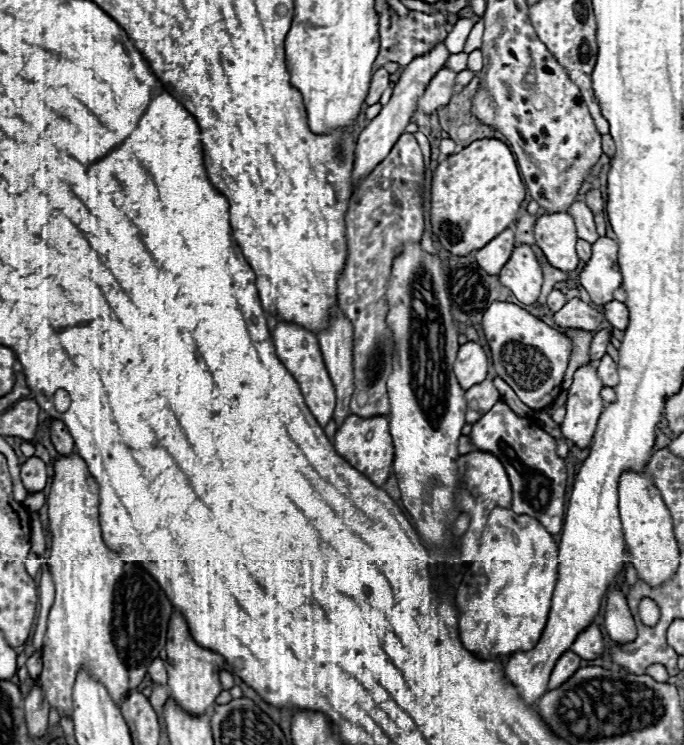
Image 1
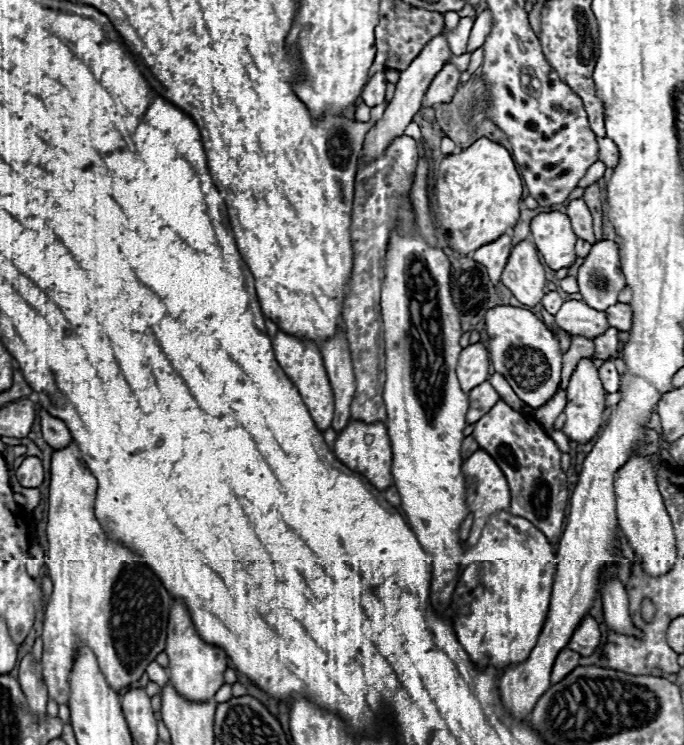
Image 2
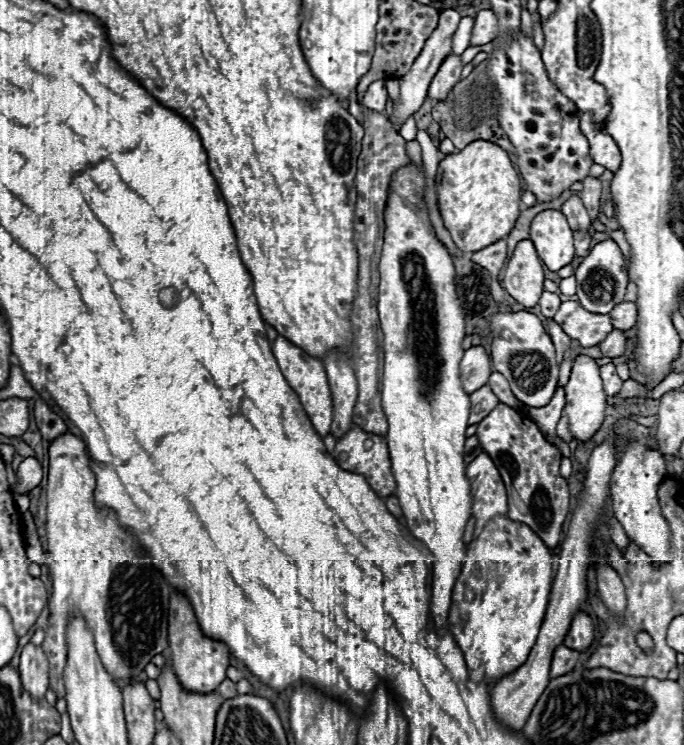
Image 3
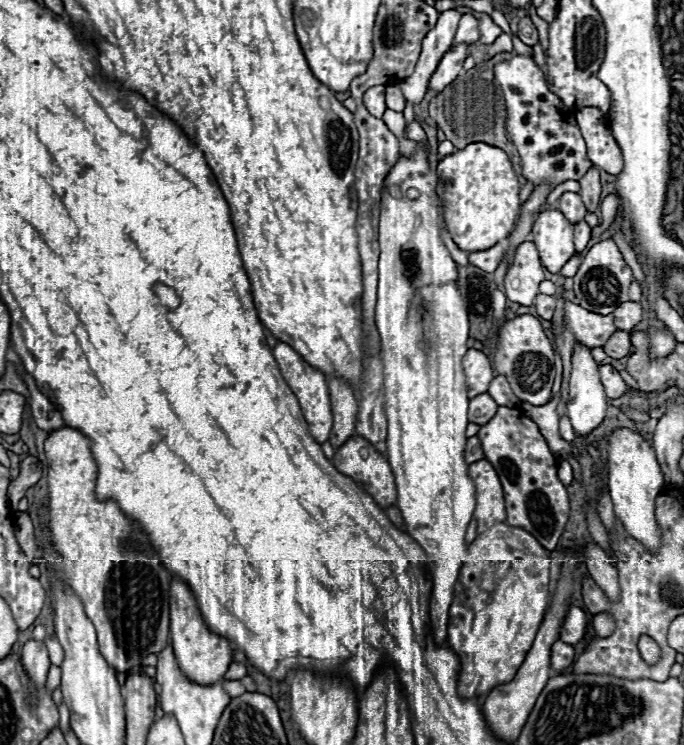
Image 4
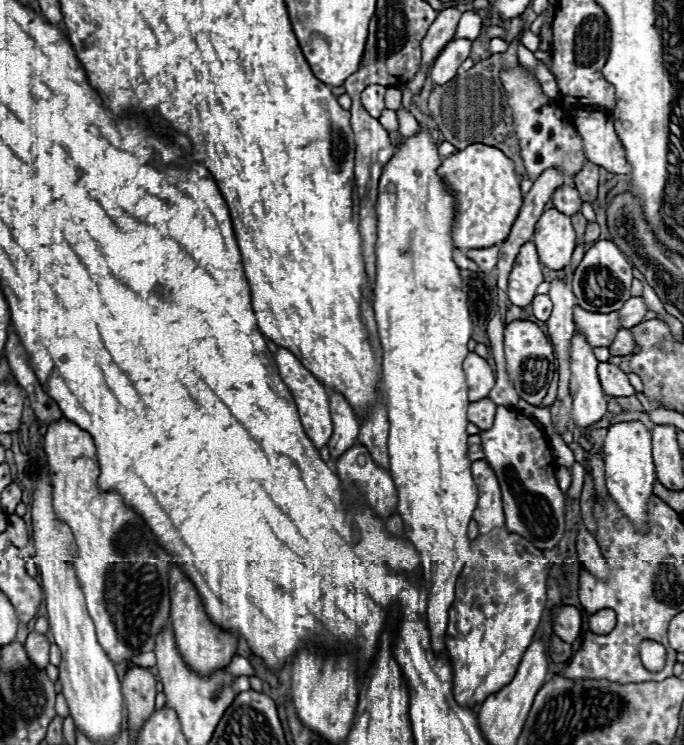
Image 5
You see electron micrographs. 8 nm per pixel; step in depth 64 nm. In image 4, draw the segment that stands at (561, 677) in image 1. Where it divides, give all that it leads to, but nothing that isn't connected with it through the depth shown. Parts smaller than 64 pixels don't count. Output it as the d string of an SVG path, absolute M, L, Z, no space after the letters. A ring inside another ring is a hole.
M560 640L554 642L552 644L552 670L560 672L560 670L568 668L572 662L574 662L574 648Z

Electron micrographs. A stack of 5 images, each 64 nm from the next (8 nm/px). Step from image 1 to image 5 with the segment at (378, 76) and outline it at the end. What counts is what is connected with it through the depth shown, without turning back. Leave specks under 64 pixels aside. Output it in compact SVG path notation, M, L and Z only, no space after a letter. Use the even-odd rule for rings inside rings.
M370 84L368 88L364 88L362 106L366 108L366 112L370 116L378 118L382 114L382 110L384 110L384 92L386 92L386 88L378 86L378 84Z

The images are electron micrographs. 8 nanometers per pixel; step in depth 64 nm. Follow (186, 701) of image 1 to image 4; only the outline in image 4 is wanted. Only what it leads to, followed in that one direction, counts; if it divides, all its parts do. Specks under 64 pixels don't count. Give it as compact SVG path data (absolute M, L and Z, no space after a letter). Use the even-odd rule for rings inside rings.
M174 580L170 586L170 642L180 664L180 670L190 682L208 686L222 680L224 672L232 662L232 644L214 632L208 632L200 610L196 608L196 598L182 580Z

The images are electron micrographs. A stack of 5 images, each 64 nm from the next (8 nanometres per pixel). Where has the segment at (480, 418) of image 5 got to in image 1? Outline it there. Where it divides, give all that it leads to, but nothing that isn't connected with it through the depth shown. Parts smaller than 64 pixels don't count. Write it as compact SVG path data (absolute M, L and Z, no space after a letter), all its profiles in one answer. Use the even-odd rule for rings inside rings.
M484 380L472 386L470 390L466 390L466 402L468 402L466 422L474 424L476 420L480 420L480 416L484 416L484 412L488 412L488 408L492 408L496 400L500 400L500 394L494 388L492 380Z

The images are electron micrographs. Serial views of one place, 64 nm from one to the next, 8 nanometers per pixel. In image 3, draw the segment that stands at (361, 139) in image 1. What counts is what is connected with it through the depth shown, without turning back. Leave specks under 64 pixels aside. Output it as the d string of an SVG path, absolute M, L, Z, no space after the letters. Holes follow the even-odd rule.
M442 10L442 12L440 12L438 28L432 32L432 36L428 36L428 40L426 40L420 56L416 58L412 70L410 70L406 76L400 78L400 104L394 106L394 120L392 120L392 126L394 126L396 130L398 130L398 128L402 126L402 122L404 122L410 114L414 114L414 112L422 106L422 102L426 100L428 84L432 82L432 76L438 72L440 64L444 62L444 56L448 56L448 54L452 52L452 36L454 36L454 32L456 32L456 28L458 28L460 18L462 18L462 16L460 16L456 10Z

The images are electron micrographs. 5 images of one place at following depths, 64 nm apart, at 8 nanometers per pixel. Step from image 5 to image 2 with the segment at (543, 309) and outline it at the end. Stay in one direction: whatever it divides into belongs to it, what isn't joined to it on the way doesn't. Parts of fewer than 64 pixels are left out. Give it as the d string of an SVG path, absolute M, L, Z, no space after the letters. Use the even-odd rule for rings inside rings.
M546 292L546 296L542 298L542 304L544 304L546 312L556 314L556 312L558 312L558 308L560 308L560 304L562 304L562 298L560 298L560 294L558 294L558 292Z

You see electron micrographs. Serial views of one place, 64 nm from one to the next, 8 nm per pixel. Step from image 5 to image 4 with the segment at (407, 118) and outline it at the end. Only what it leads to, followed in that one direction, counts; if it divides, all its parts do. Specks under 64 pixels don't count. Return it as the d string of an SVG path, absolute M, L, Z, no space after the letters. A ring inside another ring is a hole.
M413 121L407 125L407 136L409 139L414 140L416 142L422 142L427 144L427 136L422 126L417 122Z

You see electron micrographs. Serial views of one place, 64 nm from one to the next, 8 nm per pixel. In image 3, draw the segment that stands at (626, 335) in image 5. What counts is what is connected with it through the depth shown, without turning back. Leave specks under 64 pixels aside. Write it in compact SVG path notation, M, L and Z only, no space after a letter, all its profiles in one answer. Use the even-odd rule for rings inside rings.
M612 330L604 342L598 344L602 354L608 358L618 358L628 350L628 338L624 336L622 330Z

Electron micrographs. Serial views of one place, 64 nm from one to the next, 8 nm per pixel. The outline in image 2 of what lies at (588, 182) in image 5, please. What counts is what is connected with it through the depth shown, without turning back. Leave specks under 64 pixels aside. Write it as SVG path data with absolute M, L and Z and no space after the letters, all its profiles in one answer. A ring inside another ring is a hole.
M598 182L590 184L586 190L584 190L584 202L588 204L590 212L592 212L592 218L594 218L594 234L596 238L602 238L602 200L600 200L600 186Z

